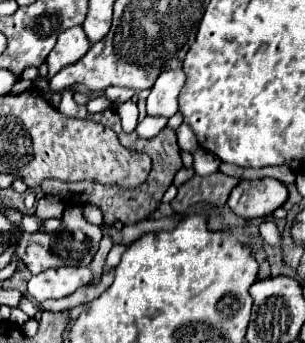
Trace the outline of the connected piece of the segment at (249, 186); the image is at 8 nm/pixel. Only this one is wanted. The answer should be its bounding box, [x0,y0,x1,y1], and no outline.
[227,178,289,218]

